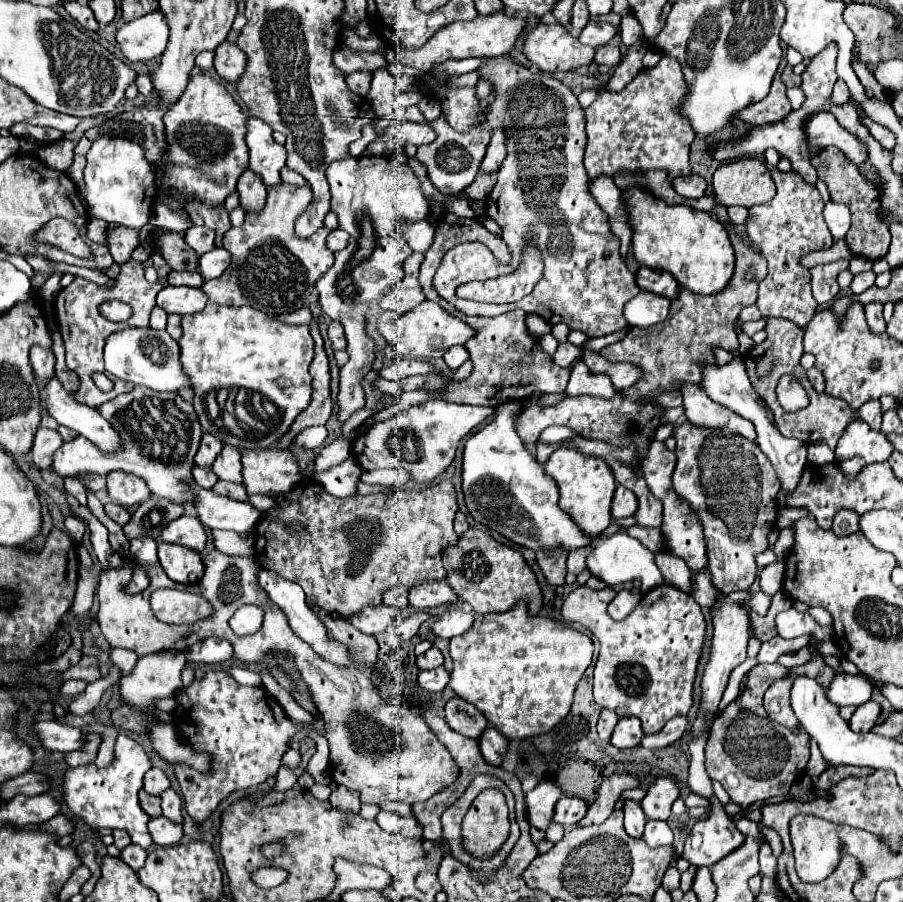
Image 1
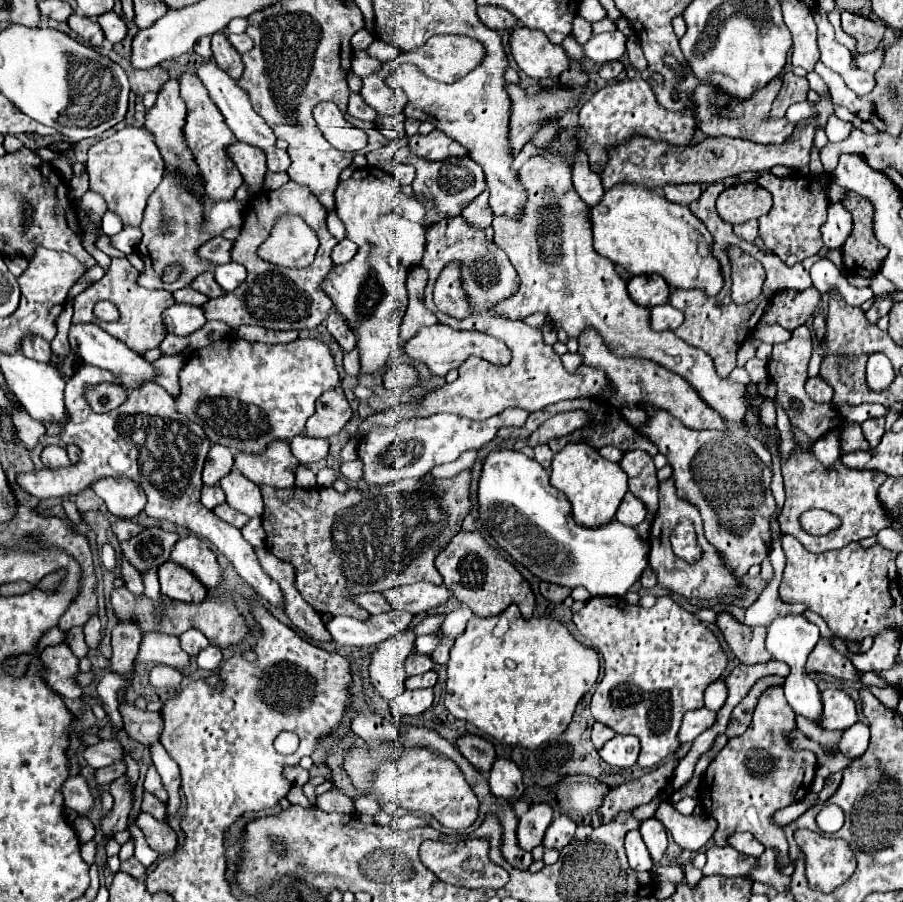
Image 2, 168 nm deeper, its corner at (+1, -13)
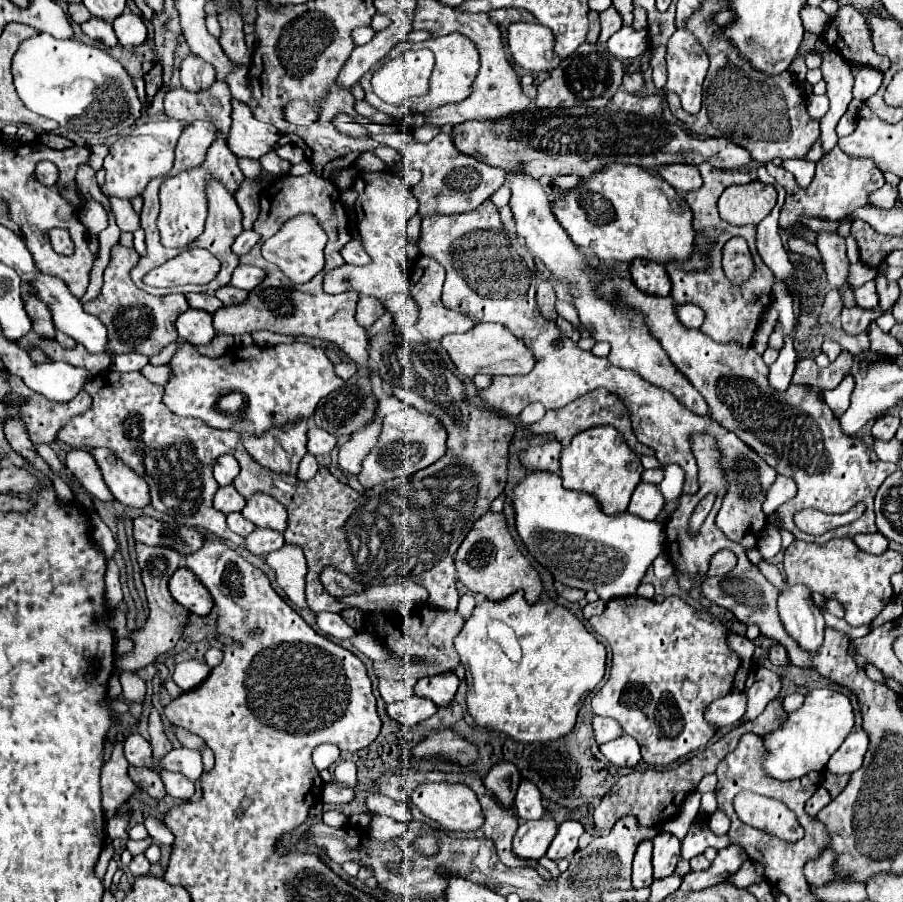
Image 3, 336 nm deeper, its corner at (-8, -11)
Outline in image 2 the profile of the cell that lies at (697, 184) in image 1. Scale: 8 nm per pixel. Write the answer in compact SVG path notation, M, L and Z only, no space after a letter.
M626 182L606 190L602 200L590 208L588 216L594 234L594 250L634 276L660 274L670 288L702 288L708 296L716 296L722 290L722 274L710 254L712 236L688 206L684 206L698 200L702 186L666 184L662 190L664 194Z

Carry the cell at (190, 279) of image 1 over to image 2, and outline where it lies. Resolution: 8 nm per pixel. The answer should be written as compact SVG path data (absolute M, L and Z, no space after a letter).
M182 288L182 290L176 290L176 292L174 292L174 298L176 298L176 302L192 304L192 306L204 306L204 304L208 302L208 296L196 292L194 288Z

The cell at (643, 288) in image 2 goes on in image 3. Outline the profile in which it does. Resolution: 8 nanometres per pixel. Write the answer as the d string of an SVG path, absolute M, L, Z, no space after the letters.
M635 260L631 264L631 278L641 292L651 296L669 296L671 294L671 280L667 278L667 270L661 264Z

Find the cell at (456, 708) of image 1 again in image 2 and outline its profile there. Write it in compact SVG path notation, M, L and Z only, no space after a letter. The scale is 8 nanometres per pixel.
M466 734L466 736L462 736L458 740L458 750L480 772L490 772L494 760L496 760L494 746L490 742L486 742L486 740L478 738L478 736L472 736L472 734Z

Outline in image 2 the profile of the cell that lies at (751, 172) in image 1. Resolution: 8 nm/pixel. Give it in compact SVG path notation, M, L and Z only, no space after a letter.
M744 182L726 188L716 200L718 216L728 224L742 224L752 218L768 214L772 208L772 196L756 182Z

